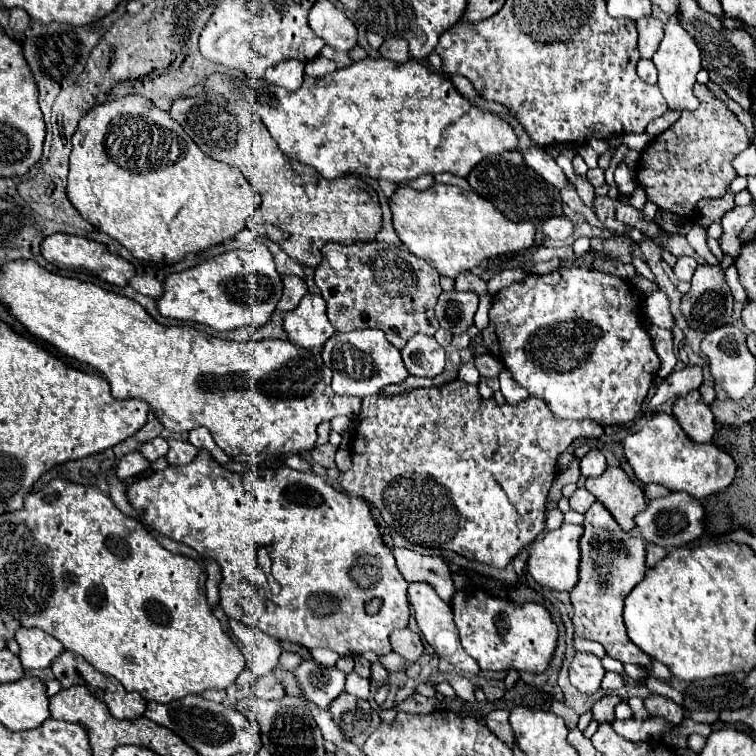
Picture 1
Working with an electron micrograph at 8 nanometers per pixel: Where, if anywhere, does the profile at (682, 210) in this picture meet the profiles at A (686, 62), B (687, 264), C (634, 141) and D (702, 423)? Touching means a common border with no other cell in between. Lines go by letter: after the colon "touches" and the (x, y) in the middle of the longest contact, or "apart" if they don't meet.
A: touches (696, 98)
B: apart
C: touches (646, 146)
D: apart

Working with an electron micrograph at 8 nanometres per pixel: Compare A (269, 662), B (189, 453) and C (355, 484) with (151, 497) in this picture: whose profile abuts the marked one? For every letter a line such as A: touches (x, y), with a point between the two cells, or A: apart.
A: touches (256, 628)
B: touches (185, 464)
C: touches (353, 494)

